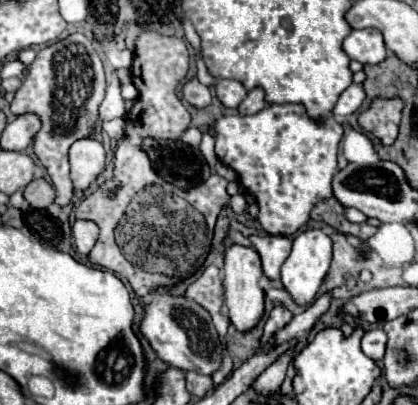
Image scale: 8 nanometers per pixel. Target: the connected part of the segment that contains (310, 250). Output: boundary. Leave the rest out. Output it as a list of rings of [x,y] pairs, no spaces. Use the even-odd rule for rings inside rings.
[[[310,228],[310,230],[296,234],[292,242],[294,242],[292,252],[282,264],[282,284],[298,306],[306,306],[316,298],[324,278],[328,276],[330,262],[332,262],[332,240],[322,230]]]

